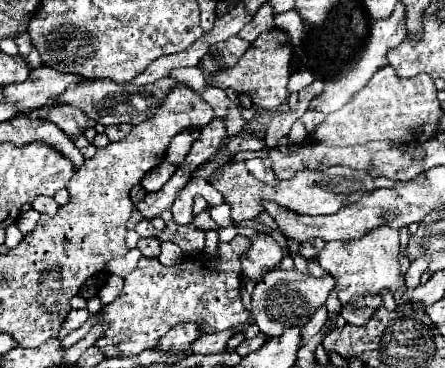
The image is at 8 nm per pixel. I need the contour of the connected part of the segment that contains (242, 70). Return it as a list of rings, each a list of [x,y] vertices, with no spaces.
[[[272,28],[268,32],[262,32],[252,42],[252,48],[249,48],[239,60],[238,66],[232,66],[230,70],[220,70],[216,76],[212,76],[208,80],[208,84],[218,86],[218,88],[232,88],[234,92],[248,94],[256,106],[260,106],[264,110],[276,110],[288,98],[286,86],[288,86],[291,74],[292,48],[288,36],[282,30]]]

